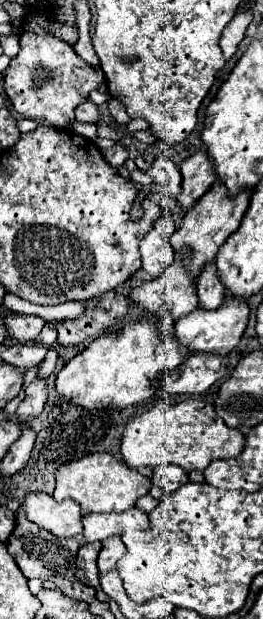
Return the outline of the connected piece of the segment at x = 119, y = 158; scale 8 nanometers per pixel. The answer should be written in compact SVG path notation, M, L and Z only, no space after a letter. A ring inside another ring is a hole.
M116 144L116 146L110 148L110 150L102 150L102 154L104 154L106 162L108 162L110 166L114 166L114 168L120 168L120 166L124 164L124 160L128 158L128 152L126 152L120 144Z

